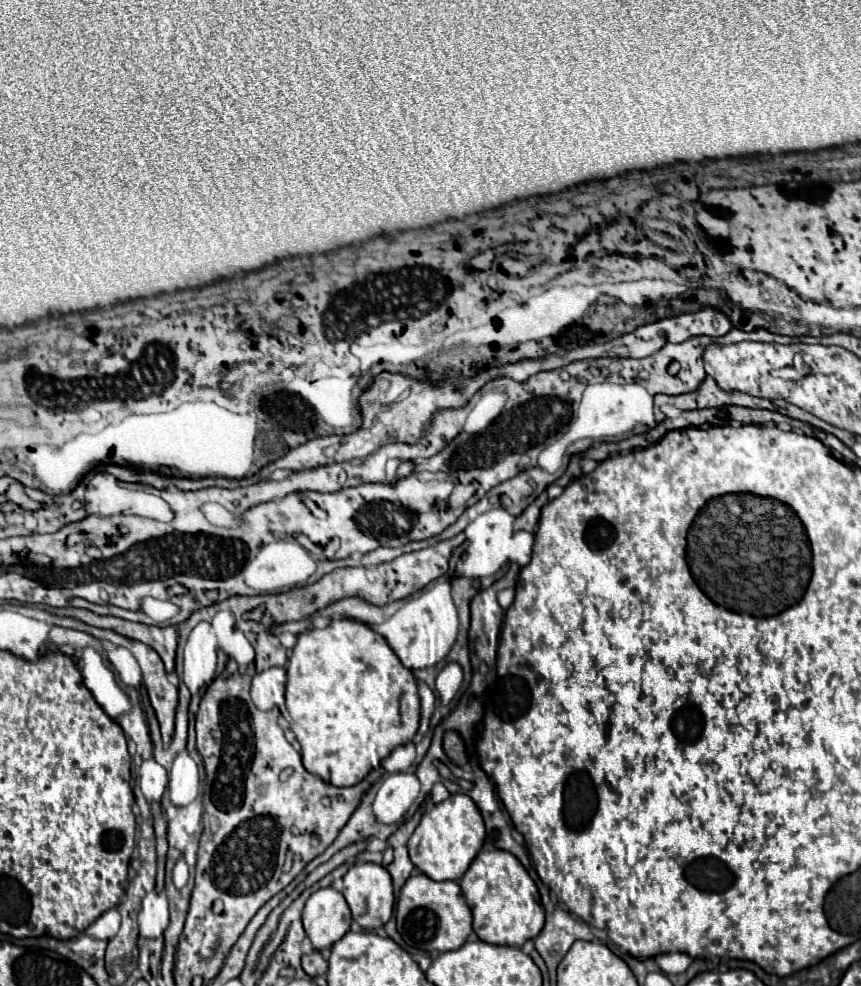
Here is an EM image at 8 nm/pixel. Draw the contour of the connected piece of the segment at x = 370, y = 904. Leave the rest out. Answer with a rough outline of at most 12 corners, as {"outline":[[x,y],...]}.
{"outline":[[358,863],[342,891],[352,919],[378,929],[392,917],[390,873]]}

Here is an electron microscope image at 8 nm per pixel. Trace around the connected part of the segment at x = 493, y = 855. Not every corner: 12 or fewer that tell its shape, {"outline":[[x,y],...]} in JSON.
{"outline":[[512,853],[460,879],[474,933],[522,947],[542,931],[538,887]]}

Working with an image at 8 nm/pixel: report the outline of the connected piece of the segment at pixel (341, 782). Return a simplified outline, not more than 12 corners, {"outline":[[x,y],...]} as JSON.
{"outline":[[350,619],[286,665],[304,767],[360,783],[418,731],[418,681]]}

